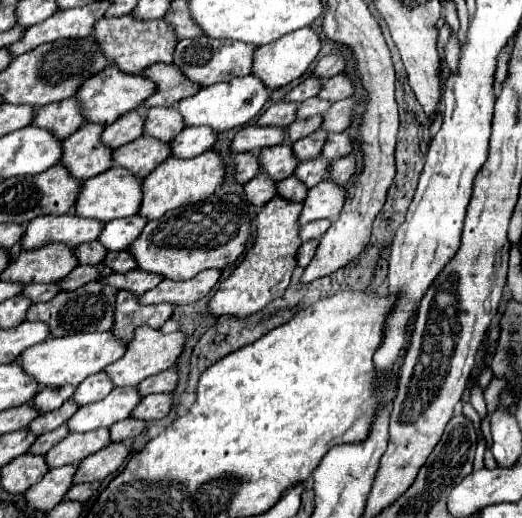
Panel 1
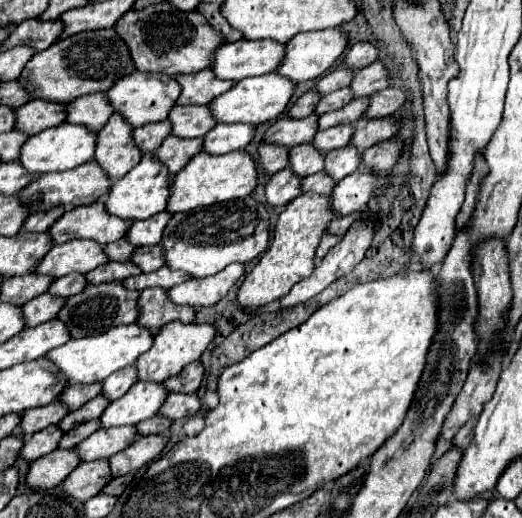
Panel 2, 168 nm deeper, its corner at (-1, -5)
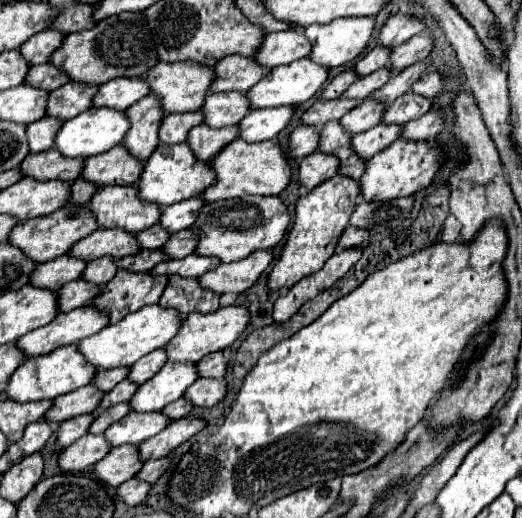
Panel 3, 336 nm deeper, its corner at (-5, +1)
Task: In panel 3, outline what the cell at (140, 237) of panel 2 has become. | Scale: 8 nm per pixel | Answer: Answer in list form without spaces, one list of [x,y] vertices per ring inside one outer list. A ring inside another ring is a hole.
[[[188,198],[184,202],[178,202],[178,204],[172,204],[172,206],[166,206],[160,214],[160,220],[158,224],[168,230],[168,232],[178,232],[178,230],[184,230],[188,228],[188,224],[192,224],[192,220],[196,218],[196,212],[204,206],[202,200],[198,198]]]

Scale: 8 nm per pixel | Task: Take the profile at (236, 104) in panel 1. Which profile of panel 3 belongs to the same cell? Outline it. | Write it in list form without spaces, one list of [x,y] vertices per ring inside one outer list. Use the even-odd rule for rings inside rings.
[[[300,58],[296,62],[284,64],[284,66],[276,66],[270,70],[270,74],[266,74],[260,84],[254,84],[248,92],[248,104],[252,110],[258,108],[276,108],[276,106],[290,106],[290,104],[302,104],[306,100],[310,100],[328,80],[328,68],[314,64],[308,58]]]

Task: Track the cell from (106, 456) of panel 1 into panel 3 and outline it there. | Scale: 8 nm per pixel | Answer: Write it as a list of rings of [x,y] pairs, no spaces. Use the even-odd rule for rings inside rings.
[[[182,418],[170,422],[160,434],[148,438],[138,446],[138,456],[142,462],[168,456],[176,446],[190,440],[198,430],[204,428],[204,422],[198,418]]]

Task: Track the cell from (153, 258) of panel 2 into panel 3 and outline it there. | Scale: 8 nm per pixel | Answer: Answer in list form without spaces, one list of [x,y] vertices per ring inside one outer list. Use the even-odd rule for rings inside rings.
[[[180,230],[180,232],[174,232],[160,250],[168,258],[178,260],[178,258],[184,258],[184,256],[192,254],[194,246],[196,246],[196,240],[192,240],[192,234],[188,230]]]

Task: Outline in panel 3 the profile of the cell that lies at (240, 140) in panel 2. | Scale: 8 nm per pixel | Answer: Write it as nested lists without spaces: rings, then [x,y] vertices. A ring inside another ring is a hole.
[[[284,106],[284,108],[262,108],[256,112],[246,114],[240,122],[240,134],[238,138],[246,142],[262,142],[274,138],[280,130],[284,130],[290,122],[290,116],[294,112],[294,106]]]

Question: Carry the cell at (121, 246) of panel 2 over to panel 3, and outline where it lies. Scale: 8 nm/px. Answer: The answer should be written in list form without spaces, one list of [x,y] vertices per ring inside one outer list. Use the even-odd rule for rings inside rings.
[[[152,226],[152,228],[144,230],[144,232],[138,232],[138,234],[136,234],[136,240],[138,240],[138,244],[142,246],[142,250],[158,250],[160,244],[164,244],[164,240],[166,240],[168,236],[170,236],[170,234],[164,232],[164,228]]]

